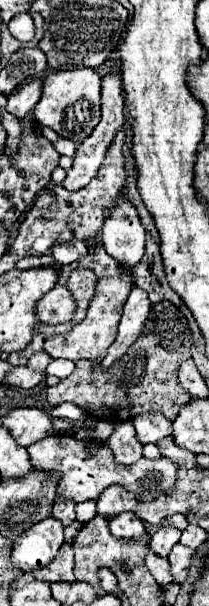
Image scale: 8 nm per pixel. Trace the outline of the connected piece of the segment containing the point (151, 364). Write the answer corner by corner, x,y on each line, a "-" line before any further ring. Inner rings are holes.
161,300
151,306
149,320
145,322
141,336
129,348
127,356
117,360
117,364
107,370
101,370
99,364
89,360
77,362
69,378
47,390
47,402
51,406
71,402
81,410
87,406
87,414
91,418
107,422
117,422
117,418
131,420
137,414
153,410
163,412
165,418
173,422
181,406
191,400
191,396
177,382
177,368
183,360
191,358
191,346
193,334
189,330
187,318
173,302

